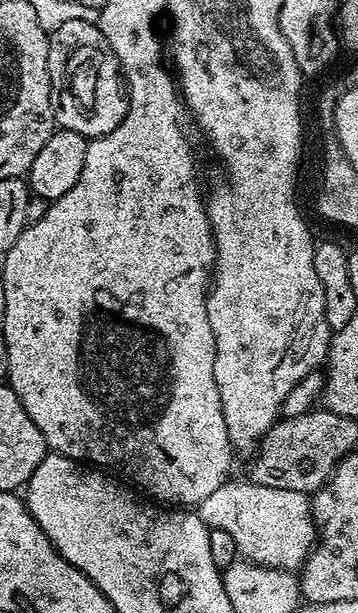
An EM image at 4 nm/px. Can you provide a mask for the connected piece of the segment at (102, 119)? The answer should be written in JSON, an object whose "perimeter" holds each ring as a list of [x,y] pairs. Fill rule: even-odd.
{"perimeter":[[[69,20],[48,35],[48,71],[52,85],[52,111],[56,117],[56,126],[62,130],[78,132],[83,138],[101,138],[106,132],[114,132],[126,116],[128,100],[126,86],[122,81],[120,62],[110,48],[106,36],[102,36],[96,22]]]}

